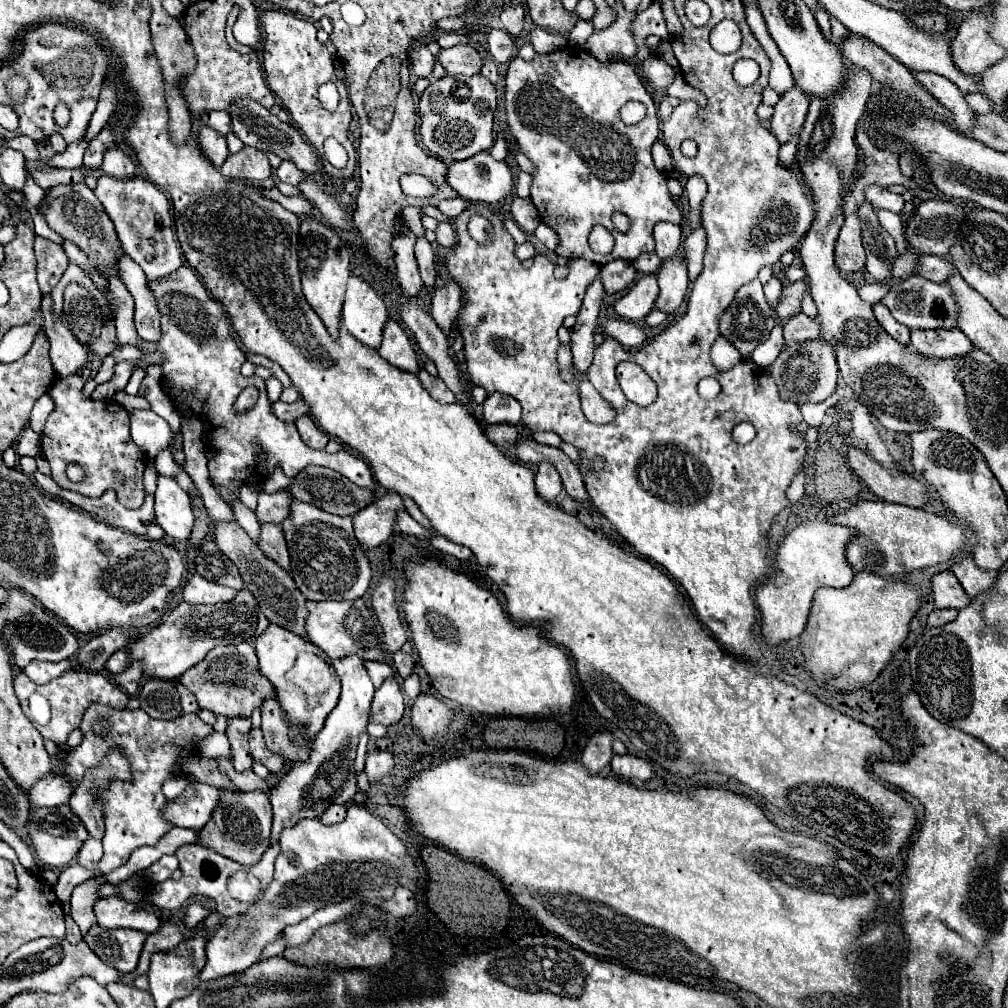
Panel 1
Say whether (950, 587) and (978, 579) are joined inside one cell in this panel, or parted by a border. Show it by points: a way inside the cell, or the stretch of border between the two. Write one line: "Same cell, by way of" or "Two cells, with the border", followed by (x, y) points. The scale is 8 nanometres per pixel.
Two cells, with the border (951, 570), (956, 575), (956, 578), (958, 578), (962, 588), (966, 591), (971, 603)

